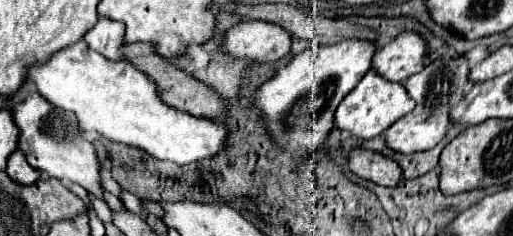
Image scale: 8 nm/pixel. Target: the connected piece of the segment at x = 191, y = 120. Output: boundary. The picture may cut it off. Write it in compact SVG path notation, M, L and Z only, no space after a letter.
M81 40L59 50L47 64L31 66L27 80L35 82L39 94L51 104L75 112L83 130L95 130L101 136L145 150L157 160L169 160L179 166L213 158L227 148L229 130L225 124L189 116L165 104L155 80L139 72L131 62L111 62L87 48Z

